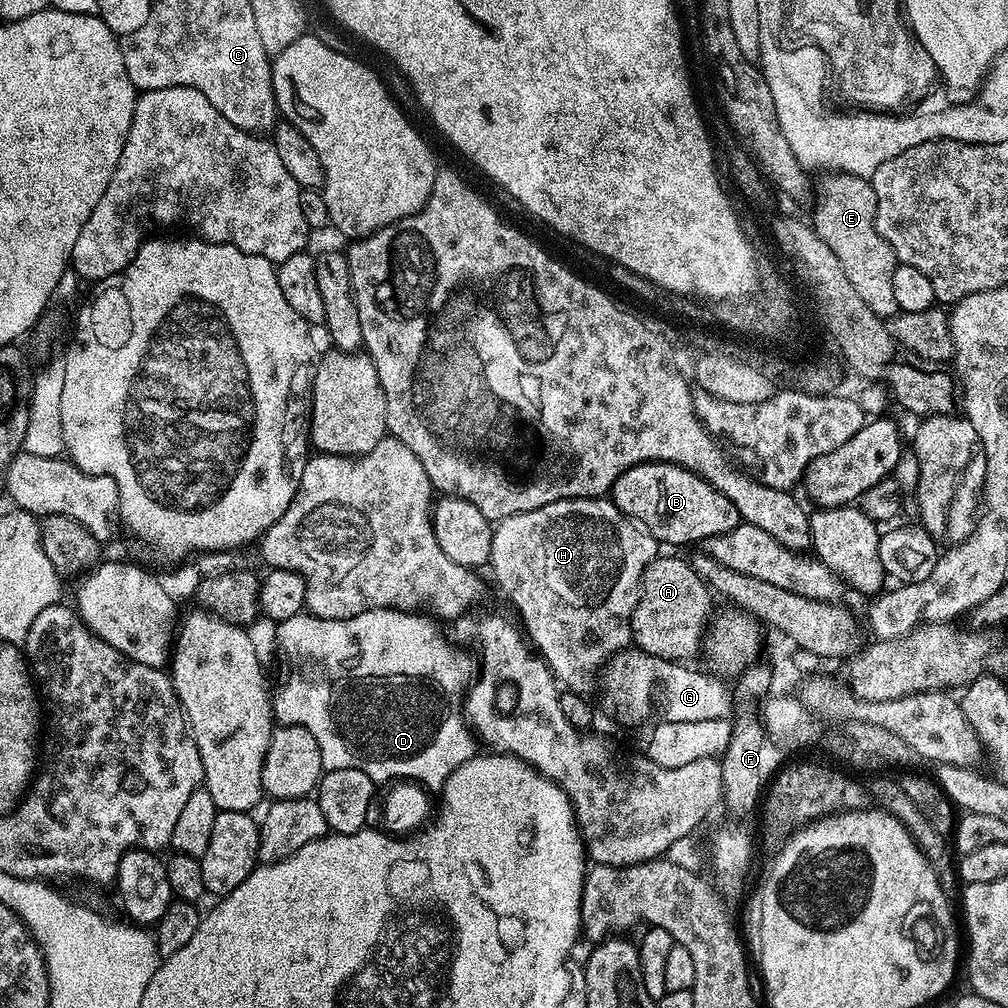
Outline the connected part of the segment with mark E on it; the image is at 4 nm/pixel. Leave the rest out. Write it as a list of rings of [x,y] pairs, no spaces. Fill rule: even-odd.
[[[827,173],[818,190],[824,194],[814,212],[812,227],[838,256],[854,289],[874,315],[891,318],[900,312],[894,298],[894,270],[898,261],[894,250],[876,229],[876,195],[871,179],[844,173]]]

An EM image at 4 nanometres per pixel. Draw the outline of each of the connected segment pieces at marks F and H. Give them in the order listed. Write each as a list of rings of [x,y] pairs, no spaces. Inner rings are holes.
[[[742,718],[733,723],[731,738],[722,754],[723,803],[732,810],[752,810],[759,805],[762,793],[769,780],[783,765],[783,751],[769,739],[763,723],[759,720]]]
[[[593,498],[590,500],[559,500],[550,502],[550,506],[542,506],[538,510],[530,510],[522,514],[514,514],[510,518],[499,521],[493,533],[493,559],[496,564],[496,580],[500,588],[512,599],[514,607],[520,611],[523,625],[531,643],[538,649],[539,655],[551,668],[553,676],[569,693],[588,694],[592,687],[597,687],[598,673],[614,656],[625,651],[633,643],[632,615],[640,601],[640,590],[644,586],[644,572],[658,555],[658,542],[654,534],[641,520],[626,516],[618,506],[608,498]]]

